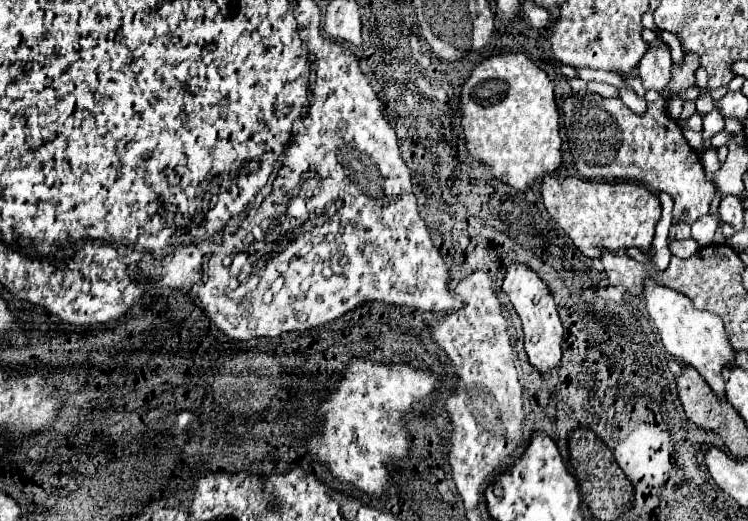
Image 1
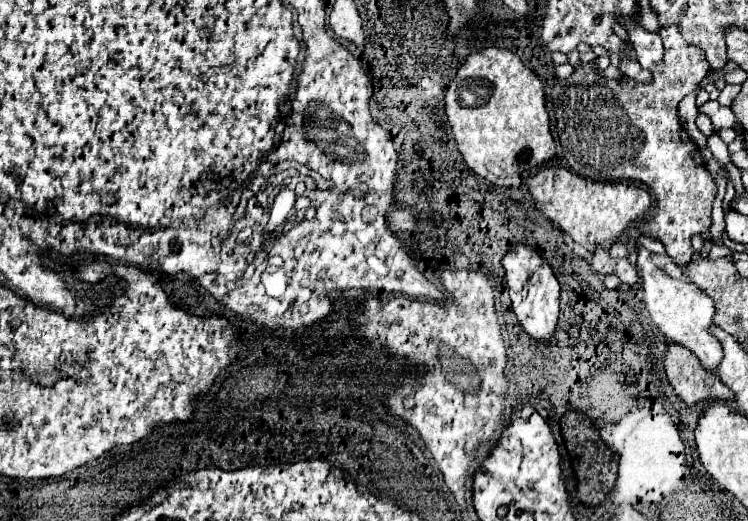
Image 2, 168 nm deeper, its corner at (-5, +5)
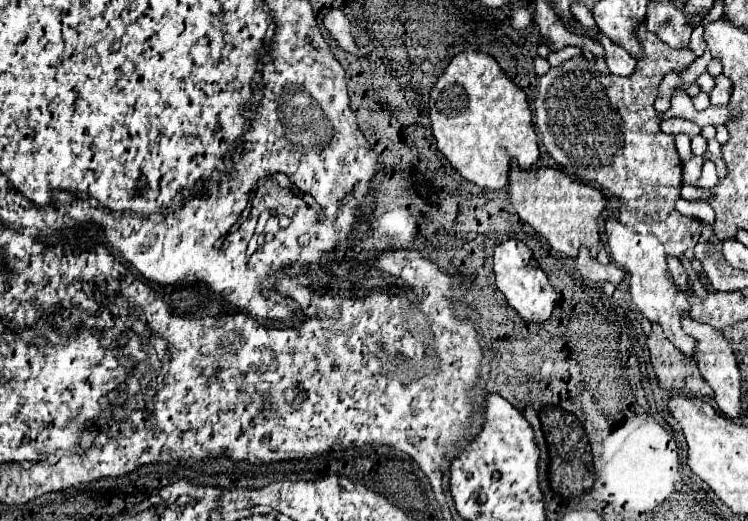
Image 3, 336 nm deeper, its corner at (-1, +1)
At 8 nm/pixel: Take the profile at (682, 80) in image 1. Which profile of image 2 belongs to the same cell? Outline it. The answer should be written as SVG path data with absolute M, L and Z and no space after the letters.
M676 26L662 28L660 38L664 42L664 62L656 66L652 72L652 80L648 84L634 82L630 78L620 78L620 80L608 80L600 76L600 68L596 66L596 60L590 64L578 62L574 66L574 72L566 80L558 80L552 86L550 100L554 108L554 130L556 130L556 140L560 146L560 158L564 164L590 180L596 182L618 182L618 178L626 180L638 180L648 186L648 190L656 196L656 223L655 218L643 220L637 225L639 233L660 240L666 246L666 254L678 262L680 268L688 266L692 260L692 236L702 234L706 228L712 226L712 202L718 194L718 188L714 180L710 178L710 172L704 168L704 160L700 156L698 146L690 140L688 132L680 124L678 116L678 102L690 94L702 78L710 72L708 60L704 58L704 50L684 42Z

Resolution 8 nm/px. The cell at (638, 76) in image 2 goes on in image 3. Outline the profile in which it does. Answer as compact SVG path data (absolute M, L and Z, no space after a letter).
M598 36L598 42L606 50L606 64L610 72L618 76L632 76L632 70L636 68L636 60L624 48L620 48L616 42L612 42L606 36Z

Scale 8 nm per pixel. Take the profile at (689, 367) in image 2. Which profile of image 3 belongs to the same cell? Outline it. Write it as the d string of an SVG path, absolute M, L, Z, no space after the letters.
M652 326L648 336L648 350L660 386L664 390L684 392L686 380L692 376L696 364L690 362L688 356L684 356L672 342L668 342L668 338L664 338L660 326Z

